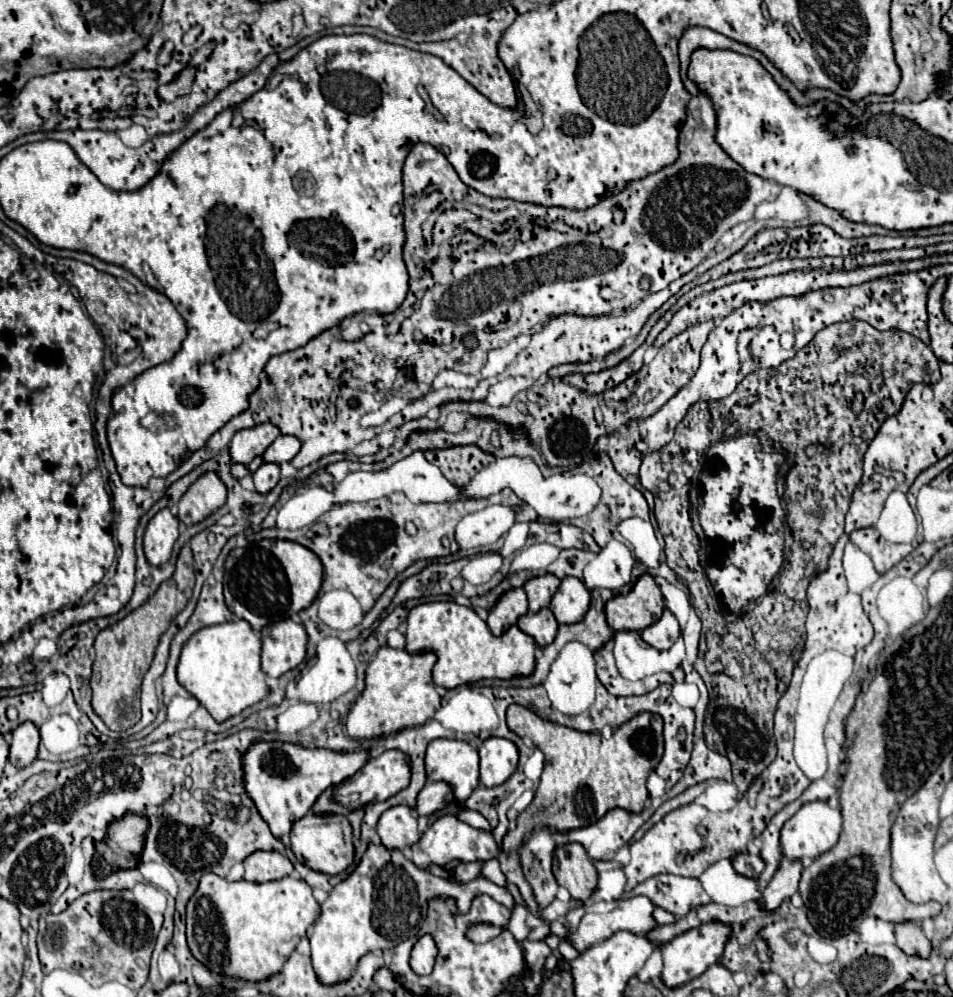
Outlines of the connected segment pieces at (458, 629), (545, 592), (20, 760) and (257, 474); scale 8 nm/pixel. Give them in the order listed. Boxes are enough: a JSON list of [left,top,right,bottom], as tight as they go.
[[407,602,535,688],[523,574,561,612],[9,722,39,766],[253,462,281,494]]

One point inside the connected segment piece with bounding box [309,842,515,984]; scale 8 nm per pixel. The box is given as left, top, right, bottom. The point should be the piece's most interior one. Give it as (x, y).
(376, 906)

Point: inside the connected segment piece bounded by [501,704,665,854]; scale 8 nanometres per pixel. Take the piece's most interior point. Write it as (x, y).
(585, 775)

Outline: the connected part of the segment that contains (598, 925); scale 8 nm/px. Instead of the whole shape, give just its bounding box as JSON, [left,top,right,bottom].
[565,896,655,952]

